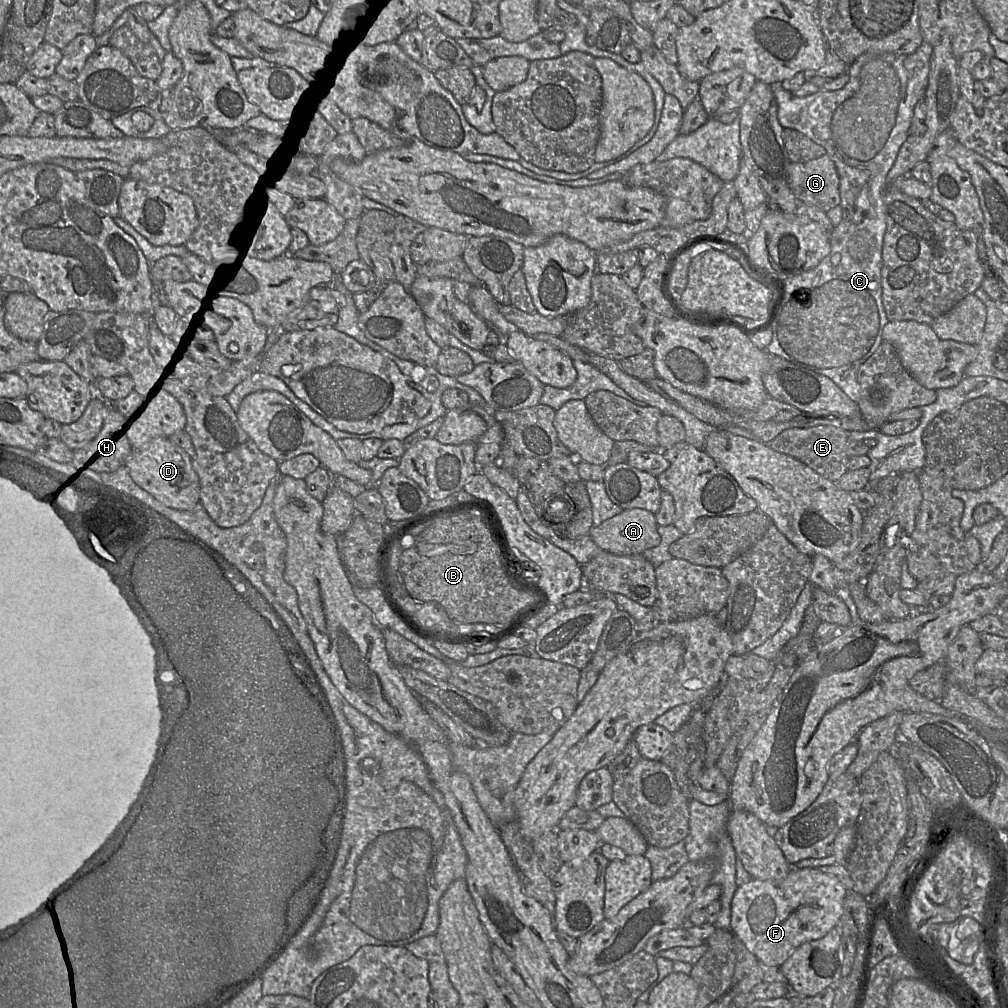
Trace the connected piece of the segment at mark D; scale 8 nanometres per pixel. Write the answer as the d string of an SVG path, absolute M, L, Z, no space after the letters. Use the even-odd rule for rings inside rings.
M157 438L147 447L137 449L128 461L126 468L134 482L153 495L164 505L178 510L193 510L200 504L200 479L193 468L192 458L169 438Z

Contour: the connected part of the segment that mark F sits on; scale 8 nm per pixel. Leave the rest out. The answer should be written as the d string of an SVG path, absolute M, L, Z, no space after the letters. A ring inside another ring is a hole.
M792 867L783 879L752 879L735 892L730 930L761 963L781 966L800 945L823 938L839 924L848 892L835 876L818 868Z

